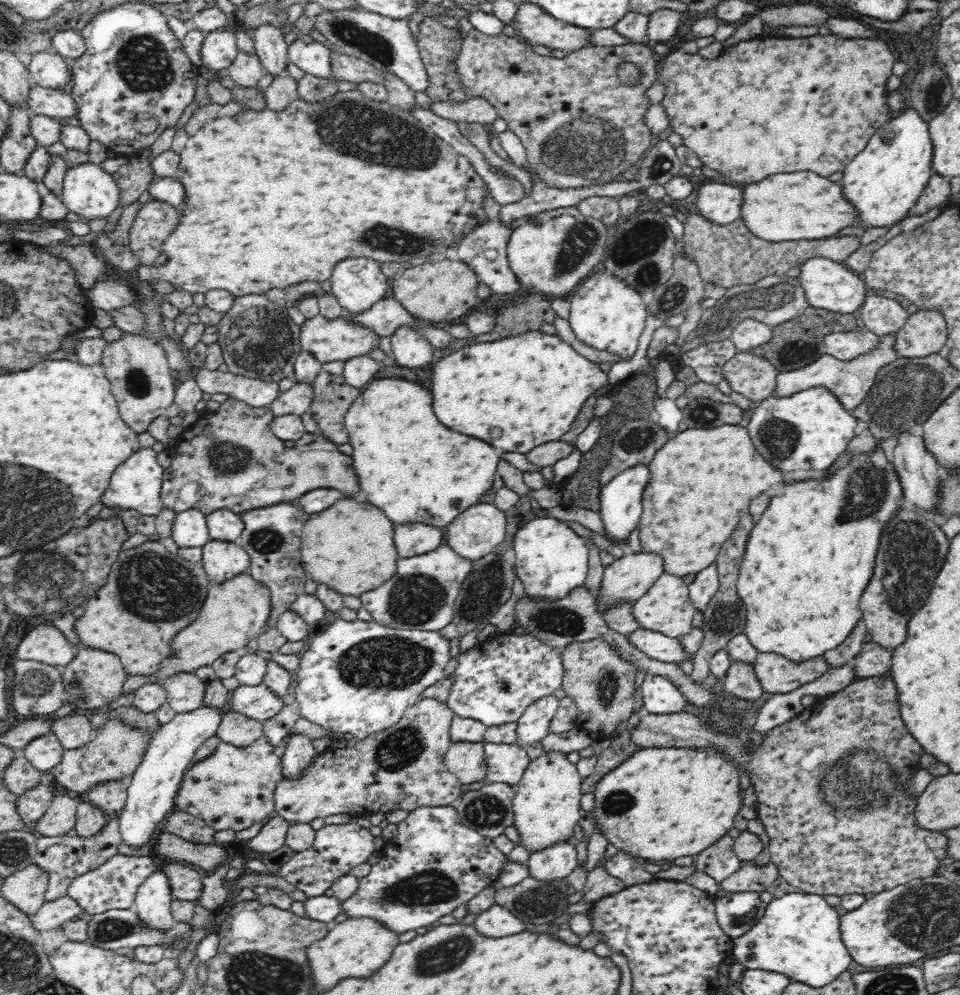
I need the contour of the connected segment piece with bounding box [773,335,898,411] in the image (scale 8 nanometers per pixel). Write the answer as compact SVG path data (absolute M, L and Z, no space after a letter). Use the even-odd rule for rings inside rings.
M886 335L881 337L879 347L851 361L840 361L832 355L824 354L824 356L818 358L814 364L808 364L808 366L800 368L800 370L779 372L776 376L776 388L773 394L776 395L776 397L789 397L802 392L804 389L824 387L828 389L832 395L836 396L836 399L842 403L844 409L852 411L866 399L868 392L872 386L874 386L879 368L894 361L898 357L894 352L894 342L895 335Z

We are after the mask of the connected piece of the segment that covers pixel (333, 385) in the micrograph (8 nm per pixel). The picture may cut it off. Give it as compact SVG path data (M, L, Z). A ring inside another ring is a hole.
M325 370L319 372L311 386L309 412L319 426L319 433L333 444L347 444L349 432L345 427L345 414L362 390L350 386L343 374Z

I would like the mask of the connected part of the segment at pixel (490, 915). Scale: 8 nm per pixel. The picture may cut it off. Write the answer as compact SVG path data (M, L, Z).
M498 903L481 912L472 926L481 936L487 938L504 938L524 929L522 922Z

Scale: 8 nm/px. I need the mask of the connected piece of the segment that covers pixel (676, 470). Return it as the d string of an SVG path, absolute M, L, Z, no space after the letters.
M740 425L689 428L679 432L654 454L648 468L651 480L643 492L643 512L638 530L642 551L660 555L664 561L664 572L680 579L714 563L722 544L730 538L740 518L748 512L750 500L760 496L773 484L784 482L785 475L760 456L747 428Z

